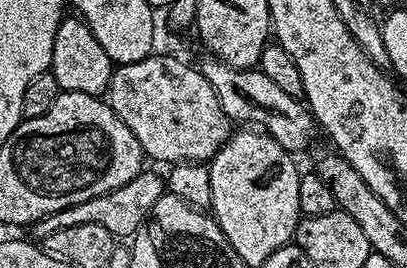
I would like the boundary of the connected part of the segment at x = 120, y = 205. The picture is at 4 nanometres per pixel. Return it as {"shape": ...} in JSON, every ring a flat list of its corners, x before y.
{"shape":[[143,172,136,175,124,188,109,190,104,196,96,196,92,200,84,200,84,204,76,204,72,208,64,208,60,212,48,215,39,222,33,223,33,237,41,240,52,236,52,232,60,232,60,228,72,228,72,224,100,224,100,228,108,228,108,232,114,235,115,239,126,240,133,239,143,224,146,223,146,217,152,212,152,207,156,205,156,200,164,192,164,178,160,173,149,174]]}

